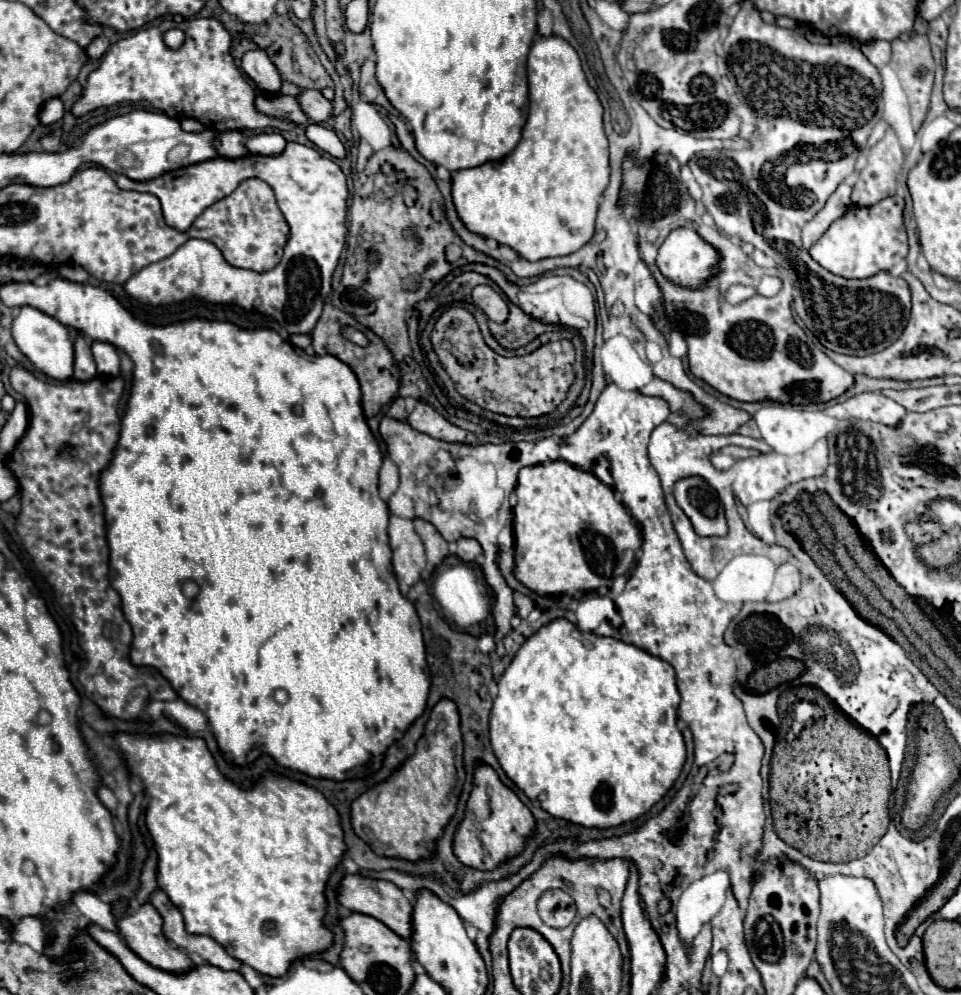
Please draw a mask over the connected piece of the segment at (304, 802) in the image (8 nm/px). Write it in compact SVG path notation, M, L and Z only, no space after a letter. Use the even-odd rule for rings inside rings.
M117 734L115 742L119 744L119 750L127 758L127 764L131 766L133 774L143 778L147 786L147 796L151 798L151 804L147 808L147 828L151 832L151 838L157 846L159 854L159 888L171 898L171 902L179 908L179 912L185 918L185 928L191 934L205 934L211 936L215 942L219 942L233 958L241 960L243 964L251 966L253 970L281 978L289 972L291 964L297 958L305 958L311 954L325 952L331 948L333 932L325 926L323 918L327 914L327 900L325 900L325 888L331 878L331 872L337 868L337 864L343 860L347 846L343 840L343 828L339 822L337 810L325 800L321 792L317 792L311 786L305 786L301 782L291 782L279 776L269 774L265 780L261 780L253 790L239 790L235 784L223 778L219 772L211 752L207 750L205 742L201 738L183 738L183 736L129 736L129 734Z

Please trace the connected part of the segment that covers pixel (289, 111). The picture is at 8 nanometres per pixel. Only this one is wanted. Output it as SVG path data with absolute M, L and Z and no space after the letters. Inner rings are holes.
M259 92L255 96L255 108L261 114L273 116L273 118L281 118L281 120L289 120L293 124L307 124L309 122L309 118L299 108L299 104L297 104L297 100L293 96L263 94L263 92Z

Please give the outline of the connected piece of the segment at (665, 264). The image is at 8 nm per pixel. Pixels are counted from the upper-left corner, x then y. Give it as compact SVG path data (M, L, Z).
M681 226L673 230L669 238L663 242L663 246L659 248L659 256L657 256L657 266L669 280L693 288L697 288L701 282L705 282L717 272L717 262L719 262L717 250L709 246L691 226Z

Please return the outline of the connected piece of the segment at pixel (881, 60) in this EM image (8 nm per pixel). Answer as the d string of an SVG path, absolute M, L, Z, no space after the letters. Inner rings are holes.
M873 40L873 42L865 42L861 46L861 52L867 56L867 60L877 66L883 68L889 60L891 60L891 44L887 40Z

